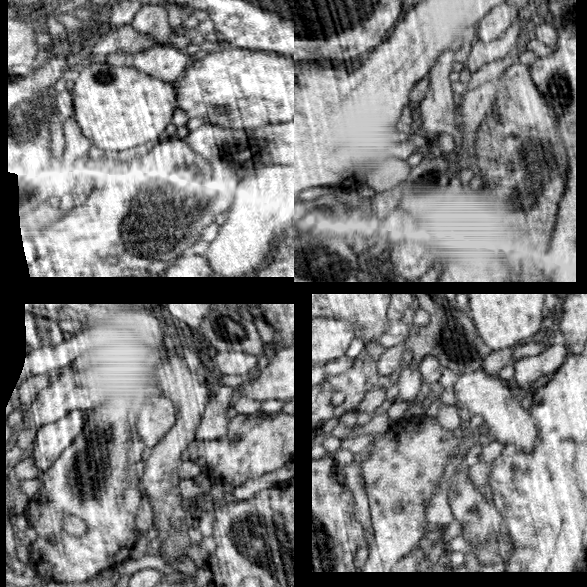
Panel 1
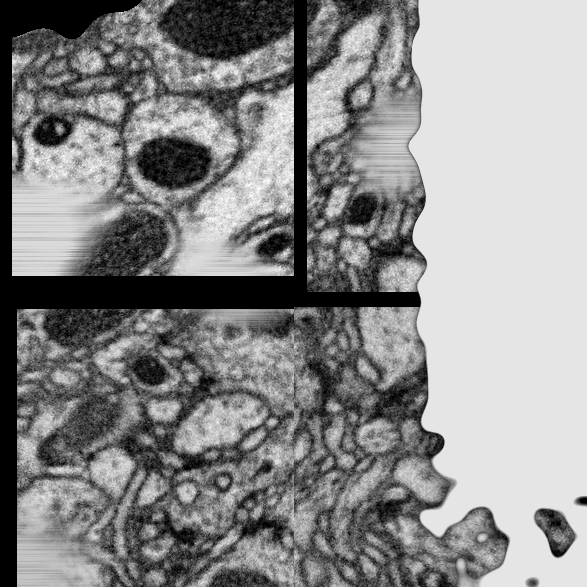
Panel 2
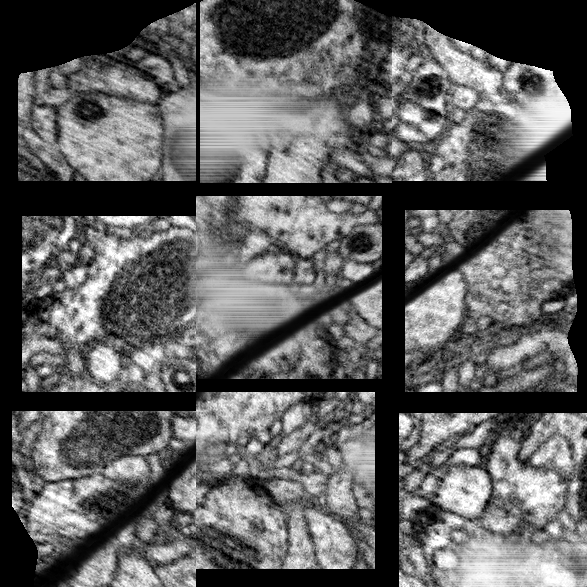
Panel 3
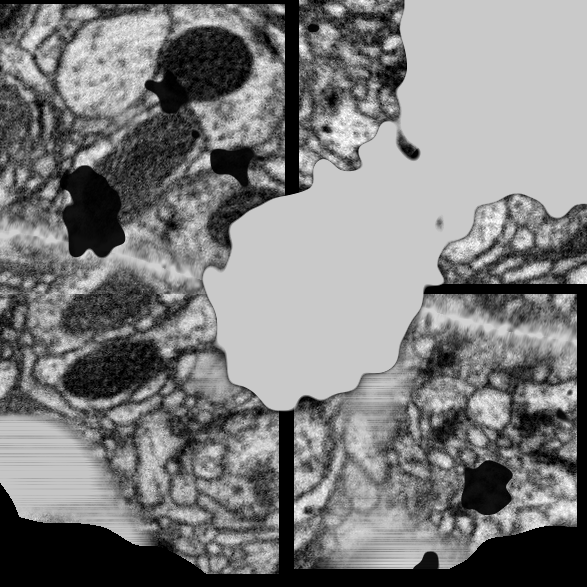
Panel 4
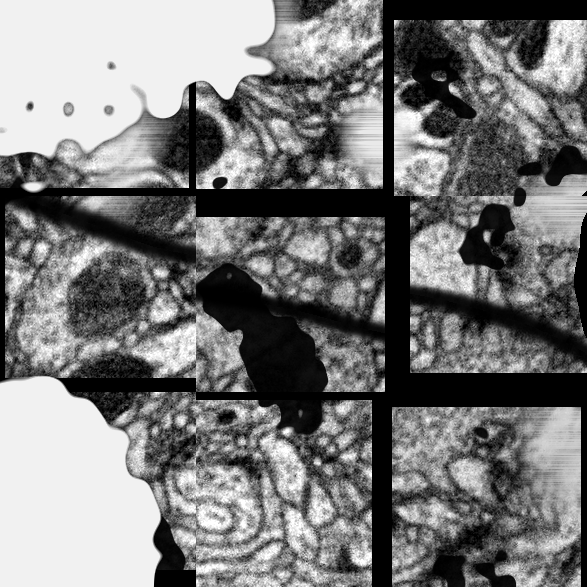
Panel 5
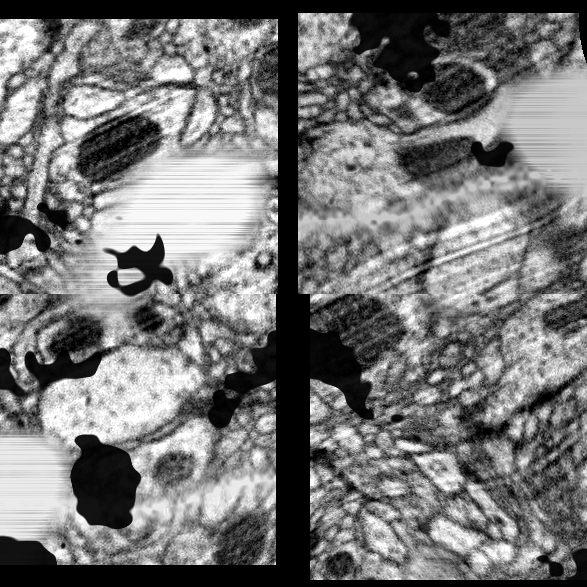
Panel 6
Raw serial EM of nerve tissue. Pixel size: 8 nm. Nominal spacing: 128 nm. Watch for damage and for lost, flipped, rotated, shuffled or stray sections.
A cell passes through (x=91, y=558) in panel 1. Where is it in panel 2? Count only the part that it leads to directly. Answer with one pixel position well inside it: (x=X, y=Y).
(x=92, y=583)

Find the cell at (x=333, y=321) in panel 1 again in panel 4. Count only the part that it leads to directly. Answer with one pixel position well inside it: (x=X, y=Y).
(x=97, y=378)

